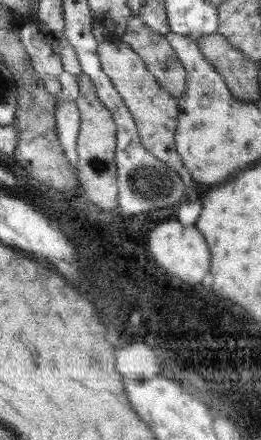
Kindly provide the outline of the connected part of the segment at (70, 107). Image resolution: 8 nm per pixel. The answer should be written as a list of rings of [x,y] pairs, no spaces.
[[[76,100],[60,101],[56,116],[58,116],[59,140],[72,165],[79,166],[78,144],[81,136],[81,110]]]

